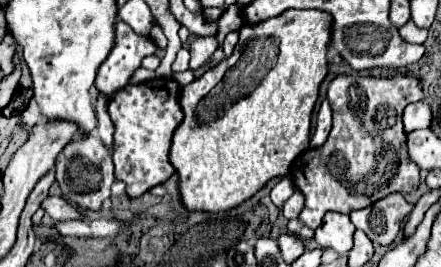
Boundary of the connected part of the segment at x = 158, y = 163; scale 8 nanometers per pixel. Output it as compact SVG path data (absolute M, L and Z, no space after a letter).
M153 78L141 84L127 84L109 100L109 114L115 126L113 162L117 180L125 182L131 198L145 194L157 184L167 182L175 170L169 164L169 148L175 128L181 124L183 110L179 104L181 86L173 78Z

